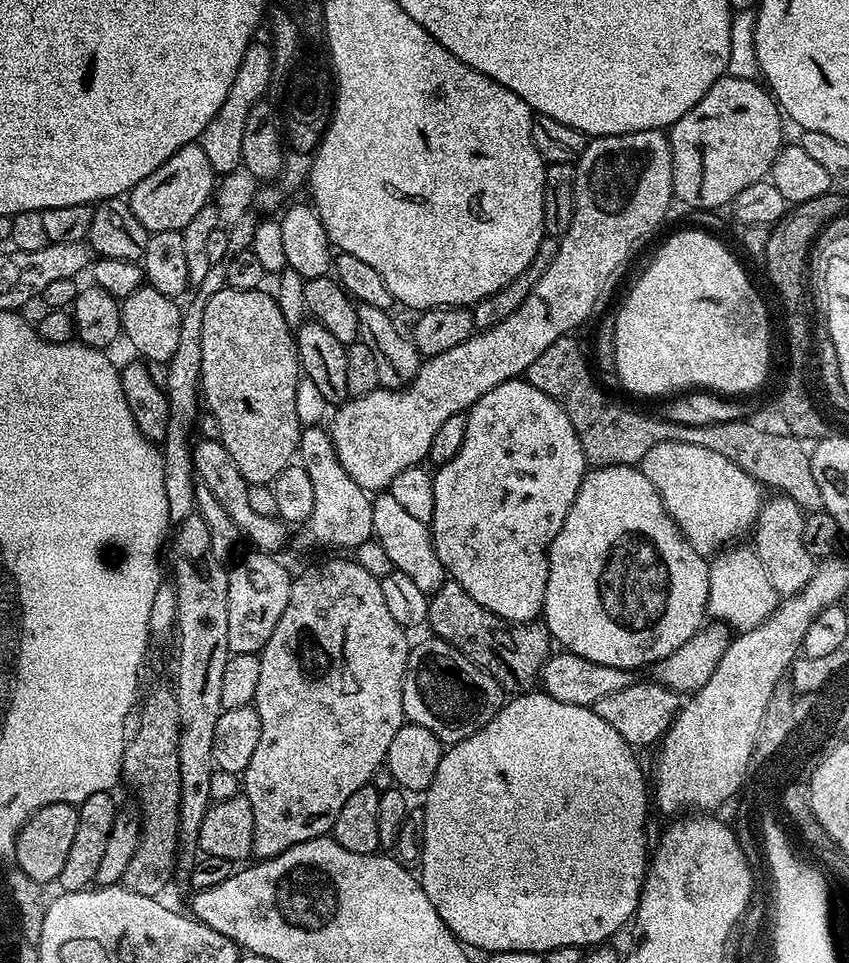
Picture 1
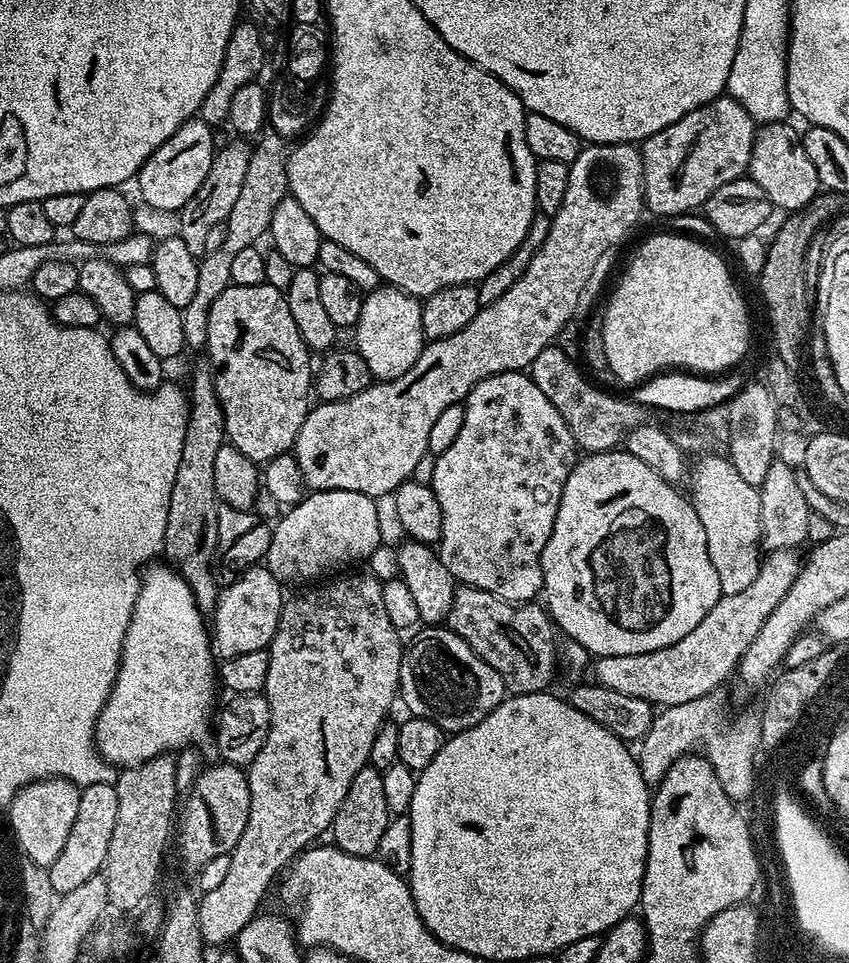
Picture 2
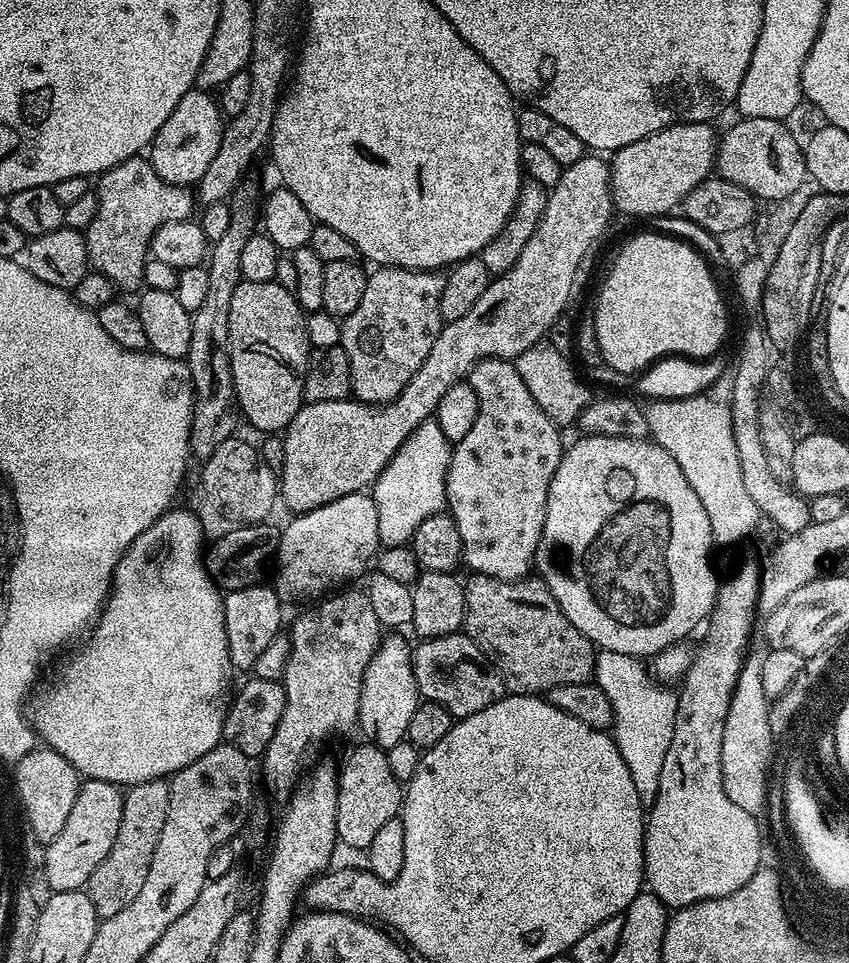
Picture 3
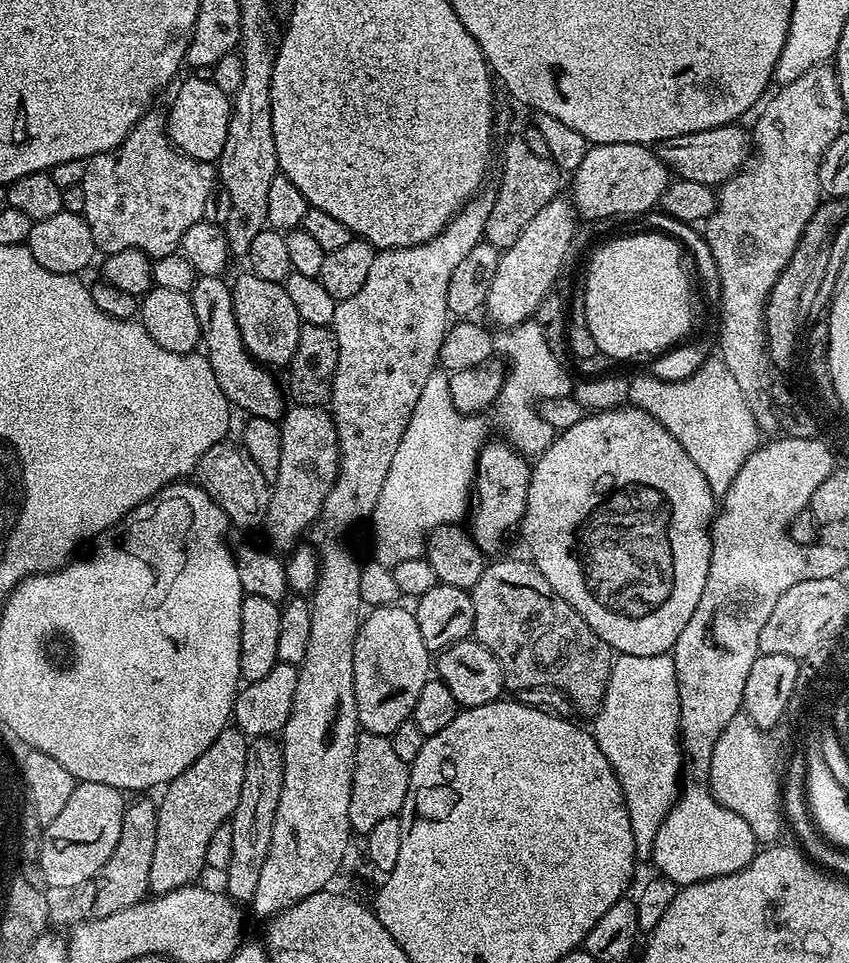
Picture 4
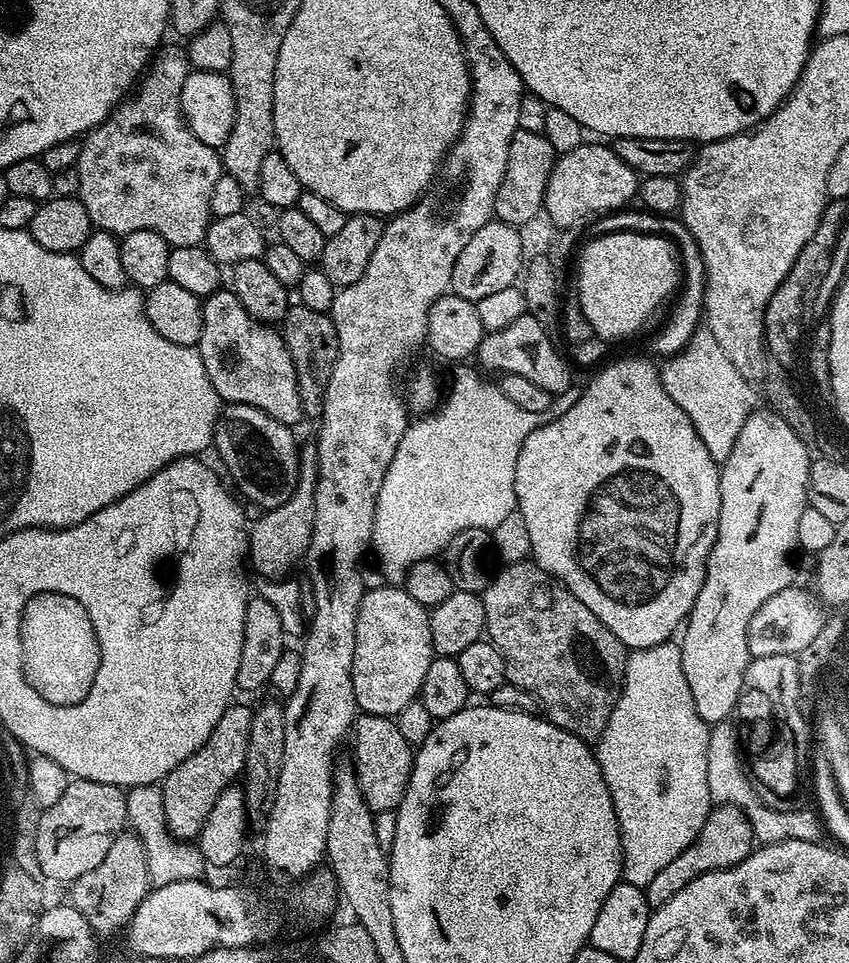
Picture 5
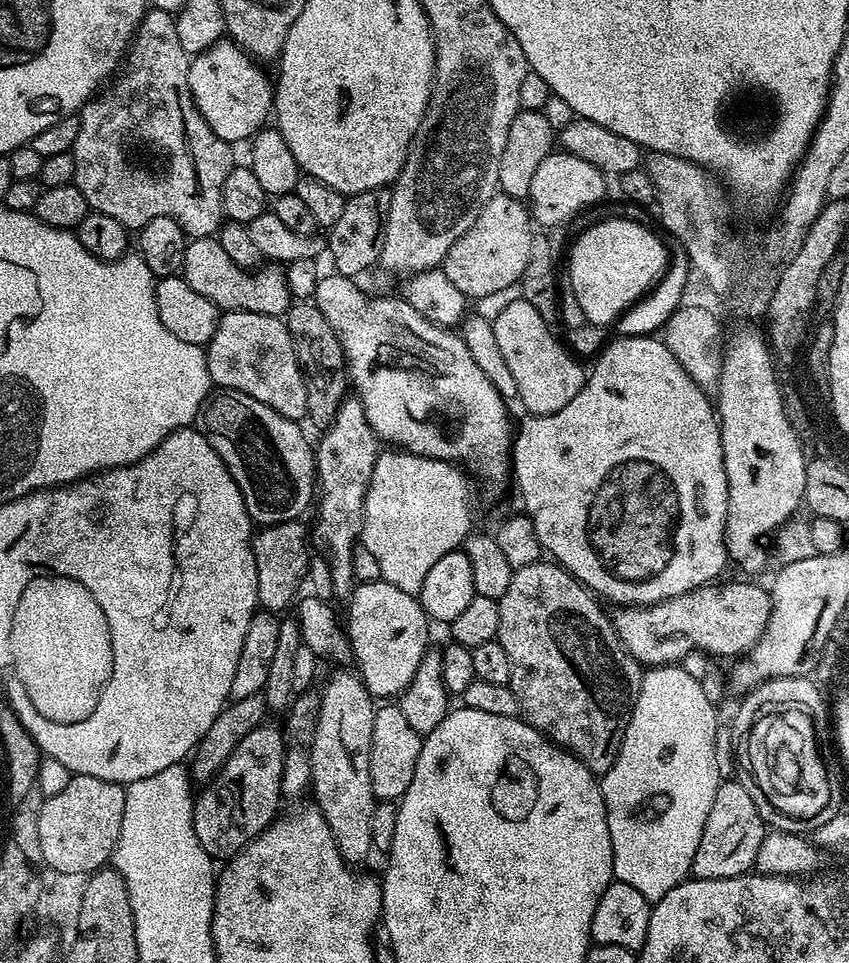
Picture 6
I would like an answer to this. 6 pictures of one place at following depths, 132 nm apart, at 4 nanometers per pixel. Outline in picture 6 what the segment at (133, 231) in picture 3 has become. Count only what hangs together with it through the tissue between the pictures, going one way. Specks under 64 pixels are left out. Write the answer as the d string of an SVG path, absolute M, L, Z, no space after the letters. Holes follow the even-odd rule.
M149 7L132 38L118 75L78 113L78 138L74 138L71 151L74 182L78 190L82 190L82 198L86 198L91 211L110 214L110 218L118 218L118 222L129 230L139 230L150 222L150 218L165 216L174 218L189 238L215 237L219 233L226 220L220 187L234 166L233 145L220 140L218 134L210 130L206 118L202 118L190 94L189 63L189 54L182 50L182 42L178 39L175 15Z

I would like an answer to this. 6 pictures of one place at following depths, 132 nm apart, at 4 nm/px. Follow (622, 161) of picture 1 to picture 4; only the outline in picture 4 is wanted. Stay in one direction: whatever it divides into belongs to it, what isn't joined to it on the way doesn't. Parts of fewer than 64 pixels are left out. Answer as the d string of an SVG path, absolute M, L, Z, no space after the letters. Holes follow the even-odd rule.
M563 195L556 196L546 202L530 226L518 234L518 242L500 252L498 274L490 286L486 305L486 313L494 323L511 330L517 324L535 317L538 306L555 289L552 287L564 268L564 255L571 250L572 239L576 236L576 220L578 213L571 199ZM296 404L285 411L279 426L282 462L278 462L278 474L271 485L269 508L262 528L268 531L273 549L292 550L301 543L300 535L304 531L305 535L320 519L322 506L340 474L340 447L332 414L327 407Z

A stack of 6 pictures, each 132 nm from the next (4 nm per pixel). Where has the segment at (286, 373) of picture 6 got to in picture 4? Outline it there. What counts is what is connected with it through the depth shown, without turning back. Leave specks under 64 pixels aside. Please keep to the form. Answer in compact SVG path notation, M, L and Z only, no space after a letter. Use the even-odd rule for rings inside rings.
M197 275L196 285L192 287L190 295L194 314L198 314L203 351L214 370L214 378L218 378L218 386L222 386L222 394L226 394L229 404L233 409L240 411L241 408L242 411L248 412L249 417L257 416L279 421L286 411L286 403L284 404L286 396L282 391L281 381L279 384L271 376L273 373L246 350L242 334L238 330L238 322L234 318L234 302L229 281L224 276Z

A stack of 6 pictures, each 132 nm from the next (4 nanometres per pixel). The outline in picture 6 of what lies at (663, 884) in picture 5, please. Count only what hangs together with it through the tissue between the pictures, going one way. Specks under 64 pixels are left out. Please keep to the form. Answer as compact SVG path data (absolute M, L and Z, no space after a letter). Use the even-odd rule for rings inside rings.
M725 779L718 786L718 794L714 794L710 814L706 814L702 842L694 850L691 875L698 880L717 880L751 873L765 835L764 819L758 814L758 806L754 806L754 798L750 798L746 786L739 779Z

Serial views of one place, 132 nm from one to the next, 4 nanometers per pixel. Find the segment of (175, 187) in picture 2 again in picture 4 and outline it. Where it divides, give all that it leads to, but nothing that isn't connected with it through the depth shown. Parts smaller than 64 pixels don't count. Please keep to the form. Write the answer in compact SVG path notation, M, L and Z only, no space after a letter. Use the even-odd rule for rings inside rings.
M192 74L189 80L179 81L180 89L172 100L172 113L167 113L168 137L173 146L182 154L195 160L219 161L222 146L226 142L226 134L232 117L232 102L230 97L210 78L204 80L200 74Z

